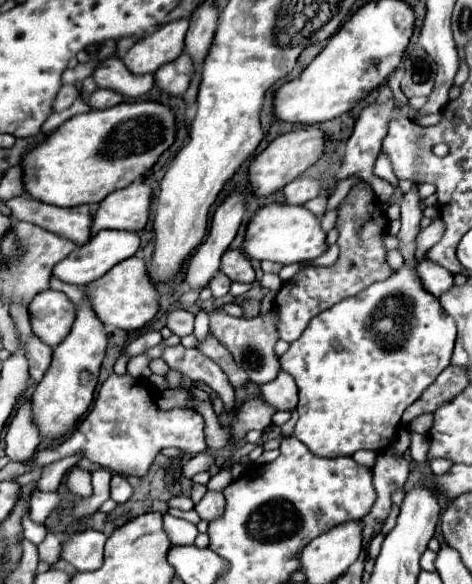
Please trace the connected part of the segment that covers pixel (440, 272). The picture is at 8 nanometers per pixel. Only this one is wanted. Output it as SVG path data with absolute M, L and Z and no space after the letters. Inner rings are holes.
M424 255L422 261L418 261L418 275L426 291L430 291L436 297L440 297L444 291L454 287L454 275L448 269L440 267L438 263L432 263L428 255Z

